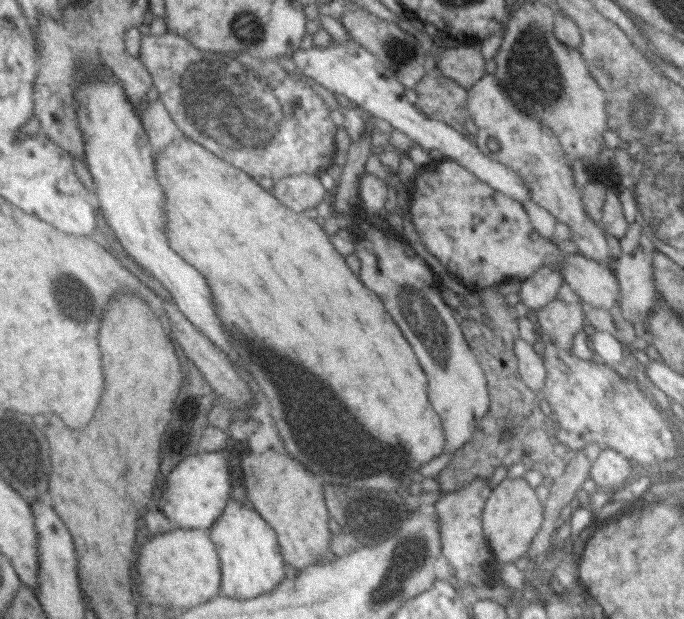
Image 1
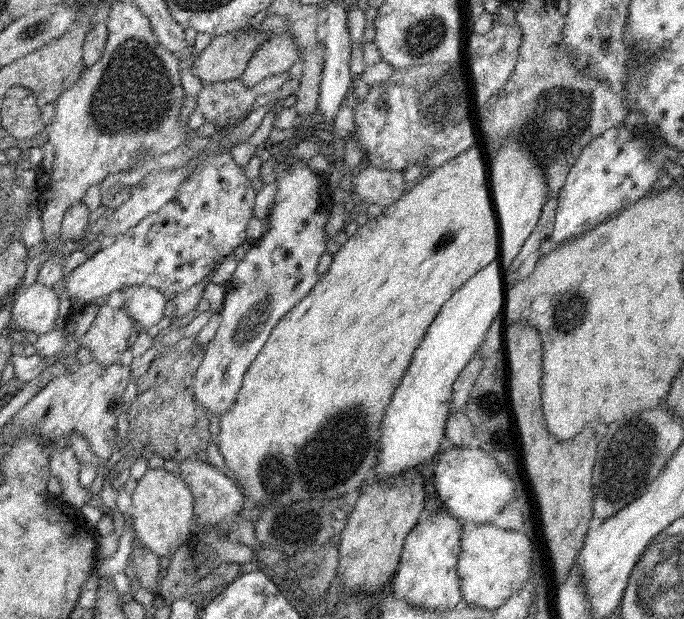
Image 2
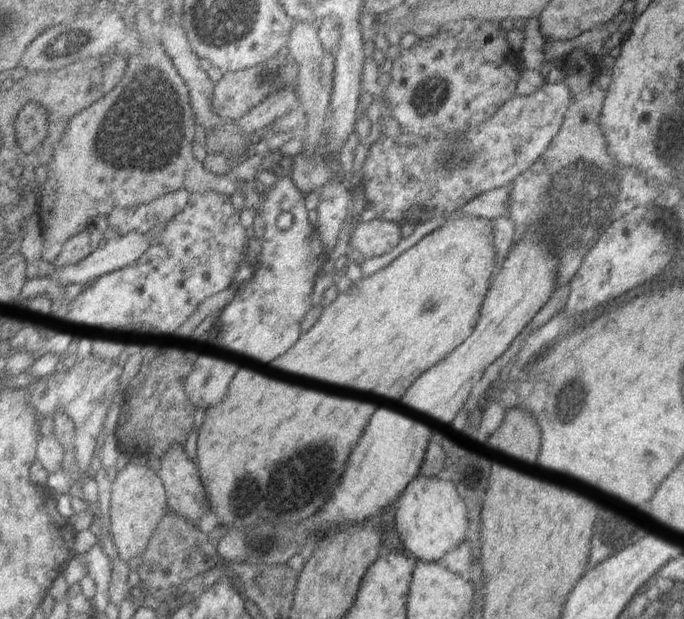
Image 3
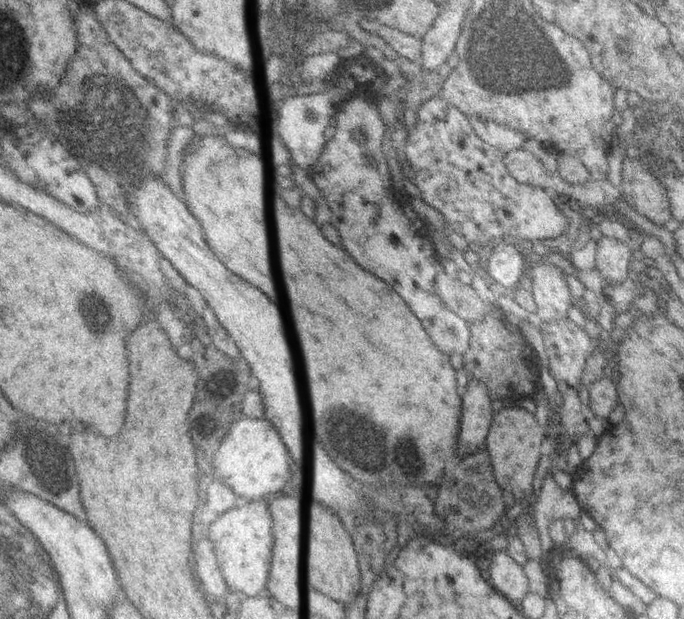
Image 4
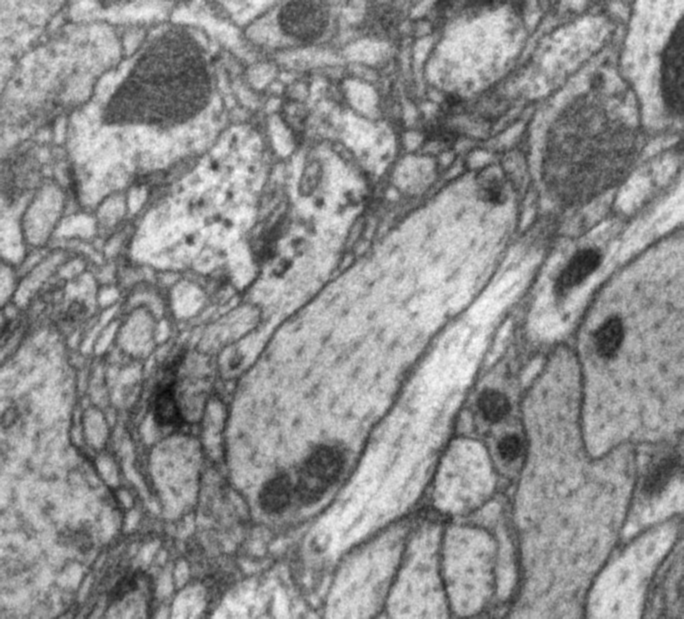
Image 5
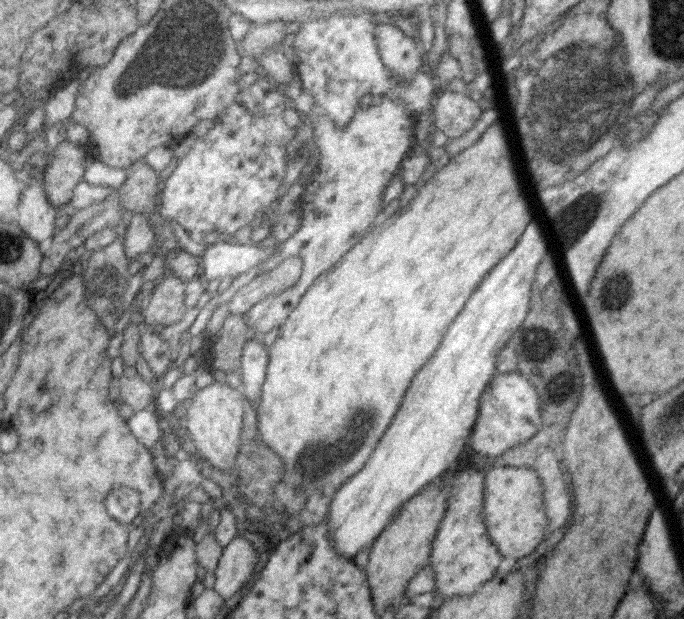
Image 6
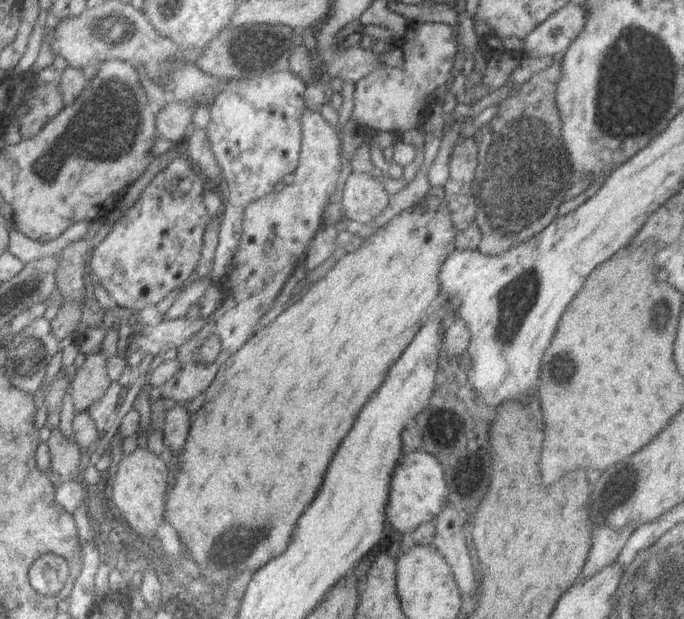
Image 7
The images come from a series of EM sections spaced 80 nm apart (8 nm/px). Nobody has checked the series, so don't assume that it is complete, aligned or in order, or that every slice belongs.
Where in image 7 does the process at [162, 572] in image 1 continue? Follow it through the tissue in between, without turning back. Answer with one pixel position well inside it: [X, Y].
[429, 594]

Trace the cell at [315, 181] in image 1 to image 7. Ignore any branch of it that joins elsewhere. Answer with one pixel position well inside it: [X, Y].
[364, 198]

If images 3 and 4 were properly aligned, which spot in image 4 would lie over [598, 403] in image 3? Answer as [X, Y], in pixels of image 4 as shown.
[63, 307]

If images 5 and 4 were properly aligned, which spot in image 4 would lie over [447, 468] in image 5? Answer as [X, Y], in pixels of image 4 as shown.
[274, 447]

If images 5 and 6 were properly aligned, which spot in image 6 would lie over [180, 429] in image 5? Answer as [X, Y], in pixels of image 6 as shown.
[218, 389]

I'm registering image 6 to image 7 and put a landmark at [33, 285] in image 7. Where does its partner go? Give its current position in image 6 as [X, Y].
[106, 212]

